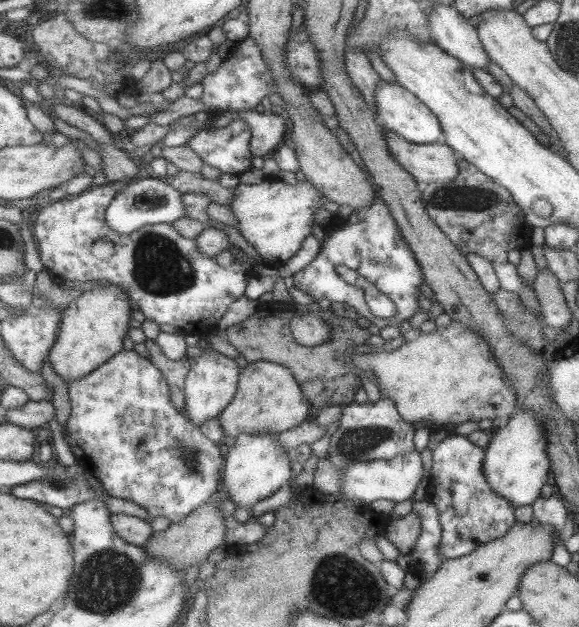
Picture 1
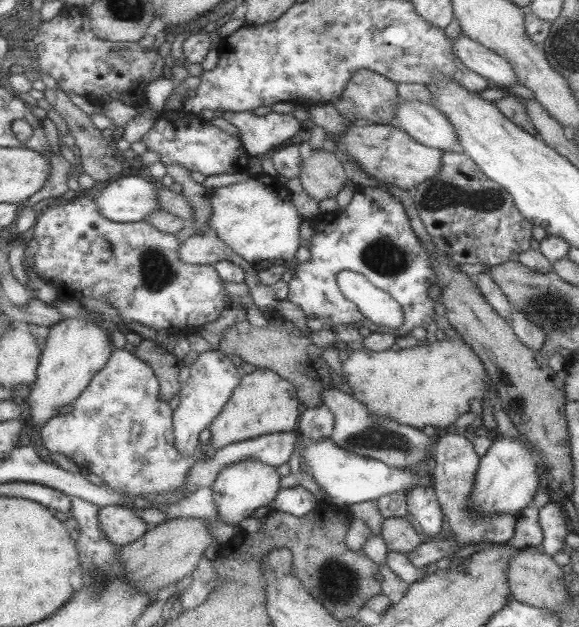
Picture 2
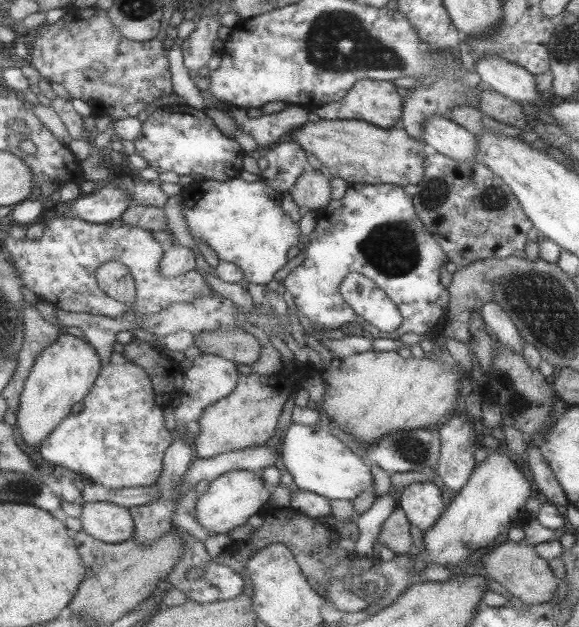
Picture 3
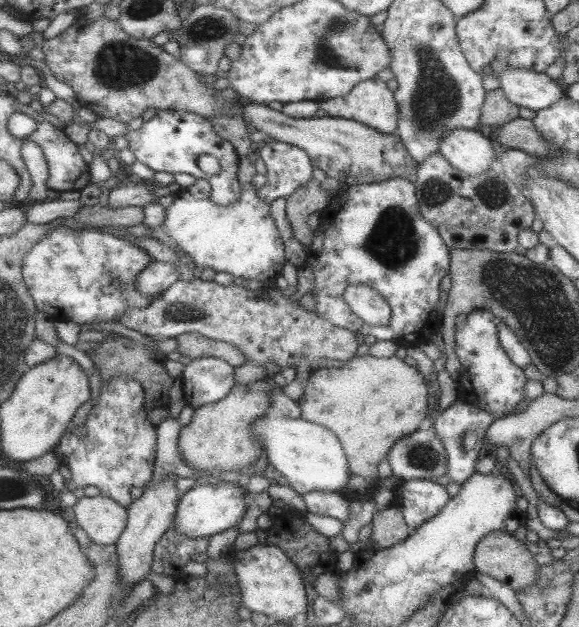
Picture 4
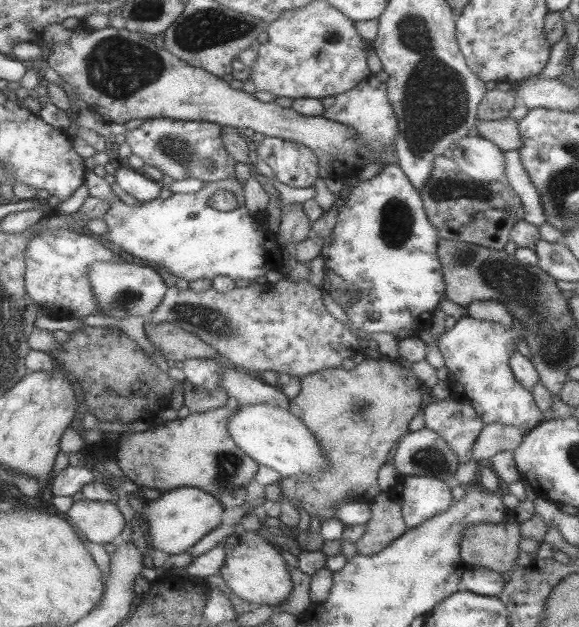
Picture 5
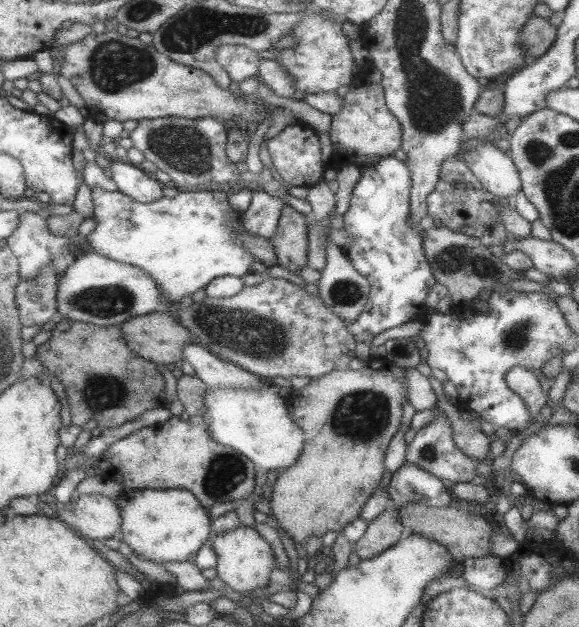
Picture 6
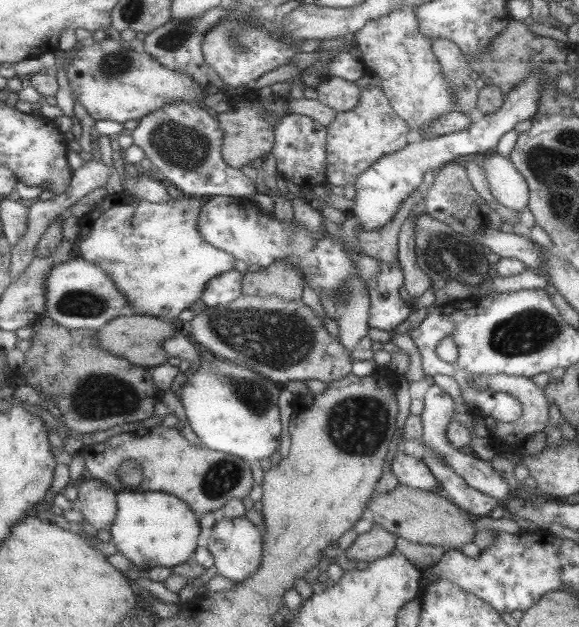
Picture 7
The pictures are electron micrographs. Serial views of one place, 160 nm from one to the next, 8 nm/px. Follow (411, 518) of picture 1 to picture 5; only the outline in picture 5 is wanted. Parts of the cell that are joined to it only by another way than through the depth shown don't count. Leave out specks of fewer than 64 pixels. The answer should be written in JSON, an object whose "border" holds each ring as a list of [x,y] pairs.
{"border":[[[379,492],[371,500],[370,517],[364,524],[365,530],[360,539],[354,542],[357,552],[367,556],[383,550],[392,540],[406,530],[400,506],[389,492]]]}

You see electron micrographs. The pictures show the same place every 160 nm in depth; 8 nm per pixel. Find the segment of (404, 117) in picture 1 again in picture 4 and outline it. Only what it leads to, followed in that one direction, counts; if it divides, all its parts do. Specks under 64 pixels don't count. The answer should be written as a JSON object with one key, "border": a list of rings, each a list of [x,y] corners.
{"border":[[[463,128],[445,134],[437,149],[449,165],[465,175],[487,173],[497,151],[492,138],[485,138],[479,129]]]}

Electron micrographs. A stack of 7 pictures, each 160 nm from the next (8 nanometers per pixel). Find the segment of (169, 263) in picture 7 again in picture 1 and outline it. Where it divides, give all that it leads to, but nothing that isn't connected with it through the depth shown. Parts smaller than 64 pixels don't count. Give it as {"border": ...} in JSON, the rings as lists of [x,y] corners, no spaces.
{"border":[[[305,180],[295,185],[262,181],[259,184],[238,183],[233,188],[233,199],[229,201],[228,208],[245,242],[255,249],[263,261],[279,264],[291,258],[299,250],[303,238],[311,234],[313,214],[324,202],[319,191]]]}

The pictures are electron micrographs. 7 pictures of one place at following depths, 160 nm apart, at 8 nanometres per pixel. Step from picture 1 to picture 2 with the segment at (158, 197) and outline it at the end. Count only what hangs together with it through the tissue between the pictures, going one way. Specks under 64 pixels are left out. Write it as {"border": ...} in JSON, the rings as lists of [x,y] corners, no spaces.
{"border":[[[139,176],[114,178],[94,199],[97,213],[110,222],[139,222],[155,210],[161,210],[157,200],[157,182],[147,182]]]}

